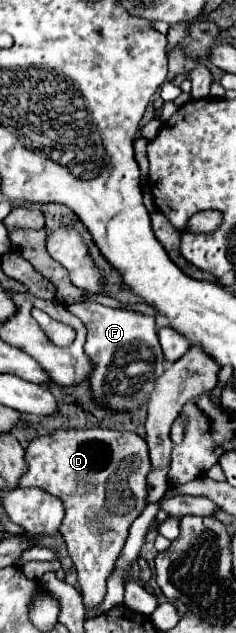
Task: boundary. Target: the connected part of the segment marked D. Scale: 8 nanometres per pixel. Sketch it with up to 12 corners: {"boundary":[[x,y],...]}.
{"boundary":[[37,437],[21,487],[65,505],[87,609],[147,507],[143,437]]}

